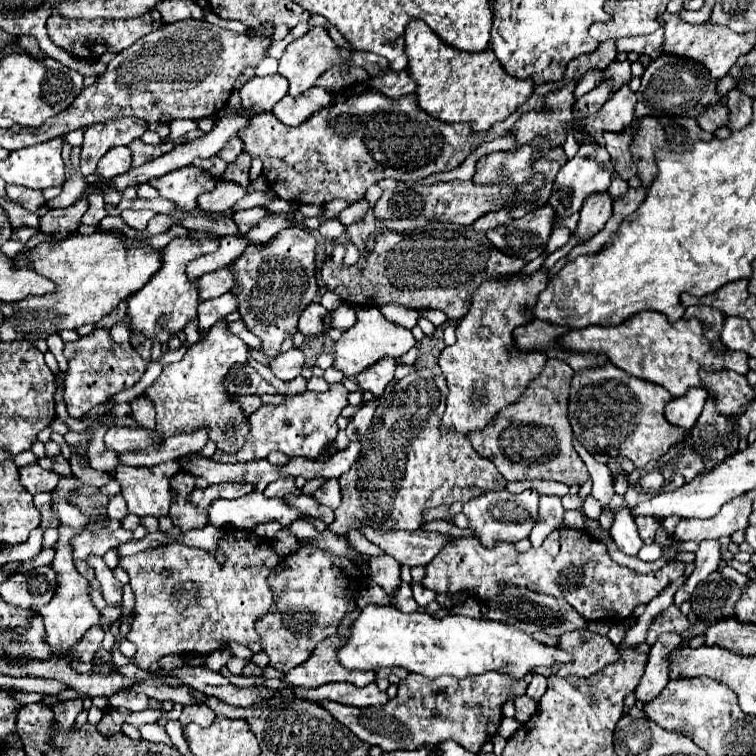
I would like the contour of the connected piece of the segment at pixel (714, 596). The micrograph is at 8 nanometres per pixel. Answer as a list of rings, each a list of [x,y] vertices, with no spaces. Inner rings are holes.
[[[719,572],[709,574],[697,584],[691,596],[691,612],[701,620],[717,620],[733,614],[735,604],[741,600],[741,588]]]

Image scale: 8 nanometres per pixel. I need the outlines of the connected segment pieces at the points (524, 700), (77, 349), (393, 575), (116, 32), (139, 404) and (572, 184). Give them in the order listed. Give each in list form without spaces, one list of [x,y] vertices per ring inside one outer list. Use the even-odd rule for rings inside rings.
[[[521,696],[521,700],[517,700],[515,704],[515,710],[517,710],[517,722],[525,724],[531,718],[531,714],[537,712],[537,702],[529,696]]]
[[[97,328],[91,334],[81,336],[77,342],[67,342],[63,354],[69,360],[67,368],[69,376],[65,380],[65,404],[71,418],[81,418],[93,406],[103,404],[111,396],[131,388],[147,370],[147,362],[139,356],[139,352],[129,342],[123,344],[113,342],[111,332],[107,328]],[[133,366],[135,369],[132,371]]]
[[[381,554],[381,556],[371,556],[369,566],[371,566],[371,580],[375,580],[379,586],[383,586],[383,590],[387,594],[393,594],[393,590],[401,582],[399,562],[393,560],[393,556],[389,556],[389,554]]]
[[[145,12],[143,16],[135,16],[129,20],[65,20],[57,14],[49,16],[49,36],[51,40],[65,48],[69,54],[77,58],[99,58],[105,52],[121,52],[135,44],[139,38],[151,32],[151,22],[159,20],[159,12]]]
[[[146,396],[137,397],[131,402],[131,416],[143,428],[149,431],[155,429],[155,415],[154,405]]]
[[[583,144],[579,148],[579,152],[559,170],[557,178],[555,178],[555,190],[553,190],[553,196],[549,198],[549,204],[553,206],[555,210],[555,216],[571,216],[573,212],[579,212],[581,210],[581,204],[583,200],[593,194],[593,192],[605,192],[611,184],[611,176],[613,176],[613,164],[611,164],[611,158],[607,154],[605,148],[599,148],[597,144]],[[561,188],[569,188],[569,204],[561,204]]]

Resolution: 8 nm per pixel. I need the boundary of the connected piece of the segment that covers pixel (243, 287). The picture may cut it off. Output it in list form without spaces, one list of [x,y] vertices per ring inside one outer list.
[[[289,226],[265,244],[249,244],[235,260],[237,286],[233,292],[239,300],[239,312],[245,326],[263,340],[265,356],[275,356],[287,334],[293,334],[301,308],[317,296],[315,282],[315,238],[299,228]]]

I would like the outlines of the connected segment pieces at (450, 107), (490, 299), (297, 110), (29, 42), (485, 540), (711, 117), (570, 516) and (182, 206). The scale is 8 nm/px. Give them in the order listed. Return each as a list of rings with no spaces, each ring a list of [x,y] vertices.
[[[411,20],[405,30],[405,46],[409,56],[409,74],[417,80],[419,106],[443,122],[473,122],[473,130],[481,132],[491,124],[511,116],[535,90],[531,78],[515,80],[509,76],[493,50],[461,52],[435,36],[421,20]]]
[[[537,270],[519,280],[489,280],[473,294],[469,312],[457,324],[457,342],[447,346],[439,356],[439,366],[449,386],[441,432],[469,434],[487,428],[495,416],[505,406],[517,402],[529,384],[541,374],[547,356],[541,352],[515,350],[511,332],[513,328],[529,322],[523,308],[533,306],[545,286],[547,270]]]
[[[313,86],[309,92],[303,92],[299,96],[285,96],[285,100],[277,102],[273,108],[273,114],[283,124],[301,124],[301,120],[307,120],[313,112],[319,108],[325,108],[331,104],[331,94],[319,86]]]
[[[19,36],[19,46],[21,46],[21,48],[25,48],[25,50],[27,50],[31,56],[37,56],[37,58],[45,56],[45,54],[39,50],[37,40],[35,40],[33,36]]]
[[[507,490],[487,492],[485,496],[465,502],[463,514],[467,516],[469,528],[475,532],[481,546],[495,548],[499,542],[515,544],[517,540],[523,540],[529,536],[531,528],[537,522],[537,502],[539,502],[539,494],[535,490],[525,490],[521,494],[509,494]]]
[[[715,104],[713,108],[709,108],[709,112],[705,112],[705,116],[697,118],[697,124],[707,132],[715,132],[727,122],[729,122],[729,108],[725,104]]]
[[[567,510],[567,512],[565,512],[565,526],[583,530],[583,528],[585,528],[585,524],[583,524],[583,516],[581,516],[577,510]]]
[[[185,166],[161,178],[153,178],[149,184],[155,186],[163,198],[173,200],[179,210],[193,212],[197,206],[197,196],[211,192],[221,180],[223,178],[215,178],[195,166]]]

